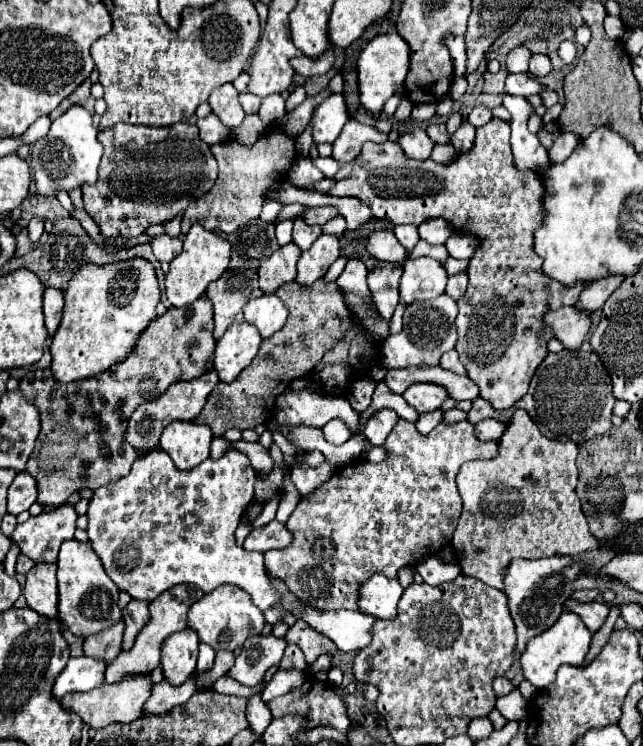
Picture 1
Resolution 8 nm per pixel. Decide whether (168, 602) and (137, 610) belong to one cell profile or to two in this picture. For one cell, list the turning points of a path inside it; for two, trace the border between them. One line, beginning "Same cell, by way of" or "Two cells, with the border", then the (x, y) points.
Two cells, with the border (122, 650), (130, 651), (141, 629), (148, 625), (150, 602)

